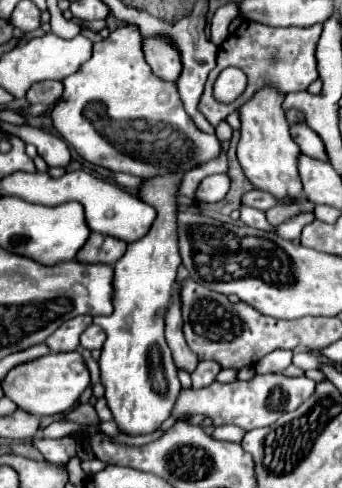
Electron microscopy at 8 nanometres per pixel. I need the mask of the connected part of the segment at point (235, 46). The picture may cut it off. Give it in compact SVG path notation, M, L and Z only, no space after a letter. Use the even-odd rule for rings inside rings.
M243 22L239 26L239 30L229 36L221 46L219 46L219 54L217 54L217 66L211 70L209 80L205 84L205 92L201 96L199 102L199 110L205 114L205 118L217 126L221 120L225 120L233 110L239 108L239 104L245 104L245 100L251 100L255 96L255 92L259 92L265 86L277 88L281 94L289 94L289 92L297 92L297 90L305 90L311 82L317 80L317 62L315 62L315 44L321 36L323 24L313 24L309 28L269 28L263 24L247 24ZM227 66L237 66L247 74L247 90L229 106L223 106L221 102L217 102L213 98L213 82L217 78L217 74L227 68Z

